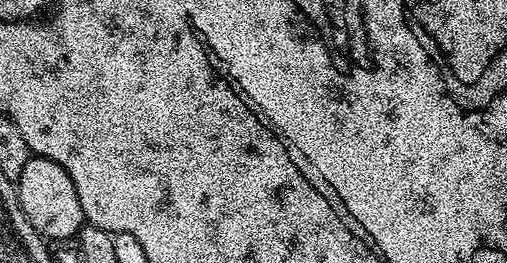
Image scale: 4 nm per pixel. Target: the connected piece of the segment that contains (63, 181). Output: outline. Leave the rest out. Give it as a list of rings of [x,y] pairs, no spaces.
[[[32,156],[16,181],[18,202],[26,220],[43,239],[54,242],[72,239],[84,227],[84,211],[69,174],[51,159]]]

